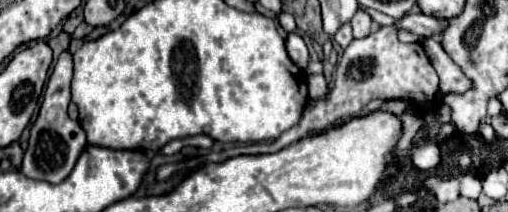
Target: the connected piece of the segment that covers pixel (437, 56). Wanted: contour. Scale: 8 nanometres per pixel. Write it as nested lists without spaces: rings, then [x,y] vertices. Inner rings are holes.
[[[425,38],[423,40],[423,48],[425,54],[429,56],[431,64],[435,66],[439,80],[441,80],[441,92],[465,92],[467,86],[471,86],[471,82],[465,78],[465,74],[461,72],[461,68],[443,52],[441,44],[433,38]]]

